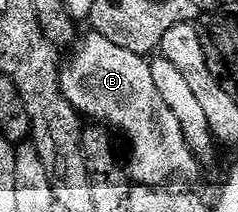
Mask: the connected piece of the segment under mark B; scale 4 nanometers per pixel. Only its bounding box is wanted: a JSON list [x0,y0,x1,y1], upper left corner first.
[59,32,200,188]

